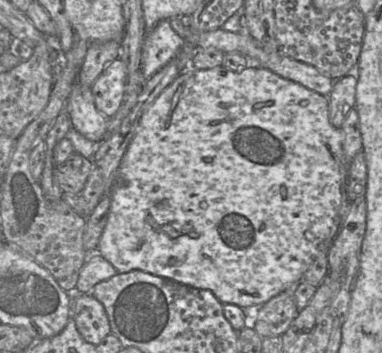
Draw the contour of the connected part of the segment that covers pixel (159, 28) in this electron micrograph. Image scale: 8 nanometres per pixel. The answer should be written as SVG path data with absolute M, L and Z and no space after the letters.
M160 20L147 31L142 44L141 69L143 78L148 80L154 73L171 61L185 45L170 26L169 20Z

